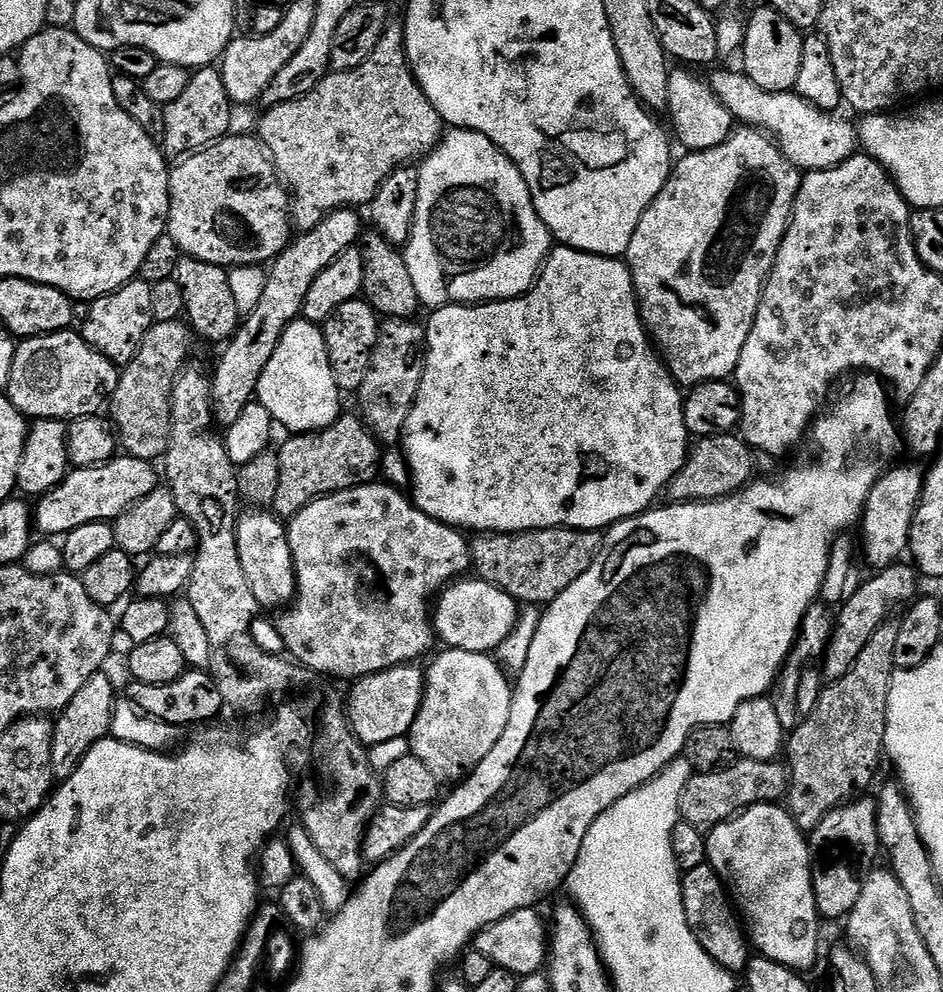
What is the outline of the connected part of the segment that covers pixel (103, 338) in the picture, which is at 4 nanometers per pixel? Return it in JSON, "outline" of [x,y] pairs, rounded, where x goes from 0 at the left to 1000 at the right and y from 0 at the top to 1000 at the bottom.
{"outline":[[[153,280],[139,282],[130,286],[124,294],[112,296],[92,307],[93,320],[89,323],[87,338],[89,344],[112,361],[130,369],[137,367],[151,349],[151,341],[161,332],[163,326],[160,315],[161,286]]]}

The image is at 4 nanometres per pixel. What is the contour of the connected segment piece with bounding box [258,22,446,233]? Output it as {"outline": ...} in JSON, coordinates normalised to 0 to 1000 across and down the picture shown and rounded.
{"outline":[[[414,22],[397,46],[397,54],[370,73],[349,72],[329,95],[315,101],[290,105],[276,121],[274,140],[293,166],[293,172],[308,195],[311,227],[319,235],[333,232],[349,214],[359,210],[376,211],[378,206],[393,207],[401,188],[418,171],[449,162],[473,136],[473,126],[464,111],[452,99],[433,61],[427,23]]]}

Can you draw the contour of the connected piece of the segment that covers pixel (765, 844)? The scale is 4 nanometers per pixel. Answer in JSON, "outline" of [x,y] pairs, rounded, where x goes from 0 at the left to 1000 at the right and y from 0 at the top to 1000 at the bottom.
{"outline":[[[826,809],[797,810],[782,823],[754,836],[749,846],[751,870],[774,896],[779,914],[791,928],[796,955],[805,963],[831,975],[843,978],[863,975],[865,963],[870,960],[872,924],[865,916],[865,892],[860,859],[862,856],[859,854],[858,844],[844,832],[844,826],[835,814]]]}

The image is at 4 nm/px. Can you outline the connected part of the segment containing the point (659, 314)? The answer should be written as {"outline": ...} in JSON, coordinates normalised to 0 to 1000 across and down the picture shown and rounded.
{"outline":[[[785,127],[777,132],[770,143],[766,143],[766,147],[757,147],[753,151],[744,151],[743,153],[730,153],[725,158],[716,162],[713,174],[708,176],[706,188],[702,188],[702,192],[698,196],[698,200],[685,212],[685,216],[681,216],[681,224],[677,224],[677,232],[672,232],[672,240],[668,240],[668,248],[664,255],[664,265],[670,274],[670,283],[674,289],[674,303],[679,305],[679,319],[683,323],[683,329],[687,332],[687,338],[695,350],[698,352],[699,358],[708,369],[709,375],[713,376],[717,386],[722,389],[733,389],[735,387],[743,387],[744,385],[753,385],[754,383],[772,383],[777,378],[783,369],[783,361],[787,361],[787,349],[791,349],[791,341],[795,341],[795,333],[800,329],[800,321],[804,317],[804,308],[806,301],[810,295],[810,285],[814,283],[814,277],[819,275],[819,269],[823,263],[825,252],[829,248],[829,240],[836,231],[836,225],[840,223],[840,210],[844,207],[844,197],[848,191],[848,182],[850,180],[849,170],[843,169],[839,163],[831,158],[826,144],[815,134],[796,127]]]}

